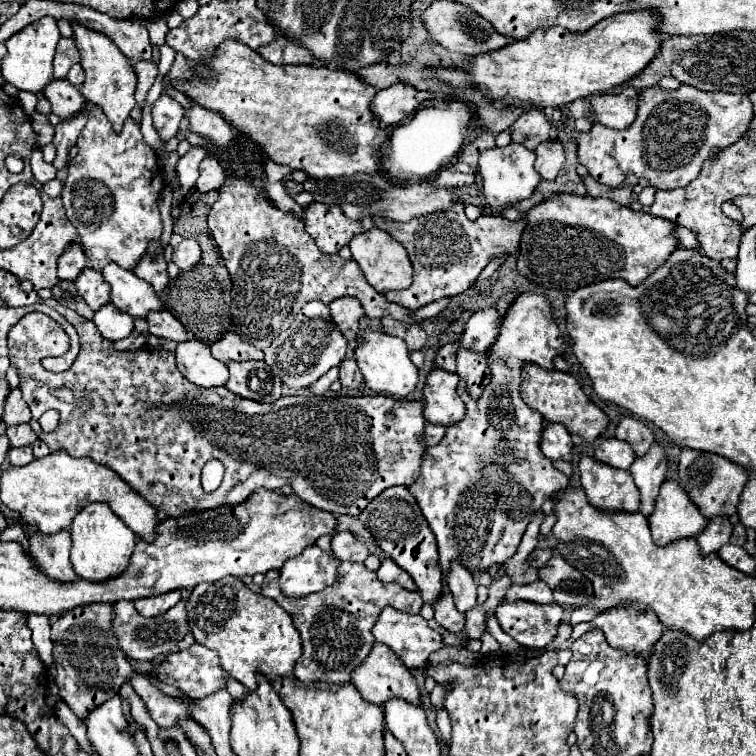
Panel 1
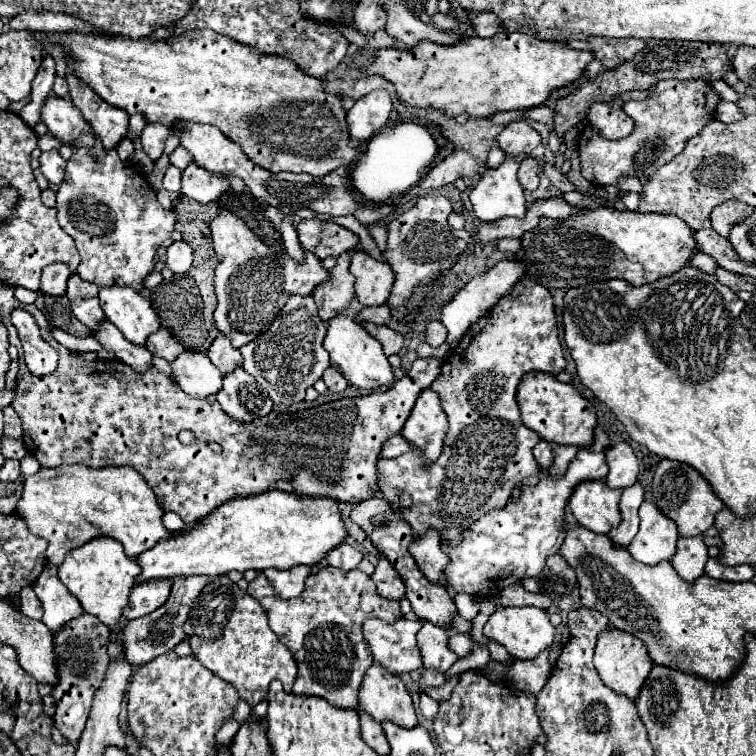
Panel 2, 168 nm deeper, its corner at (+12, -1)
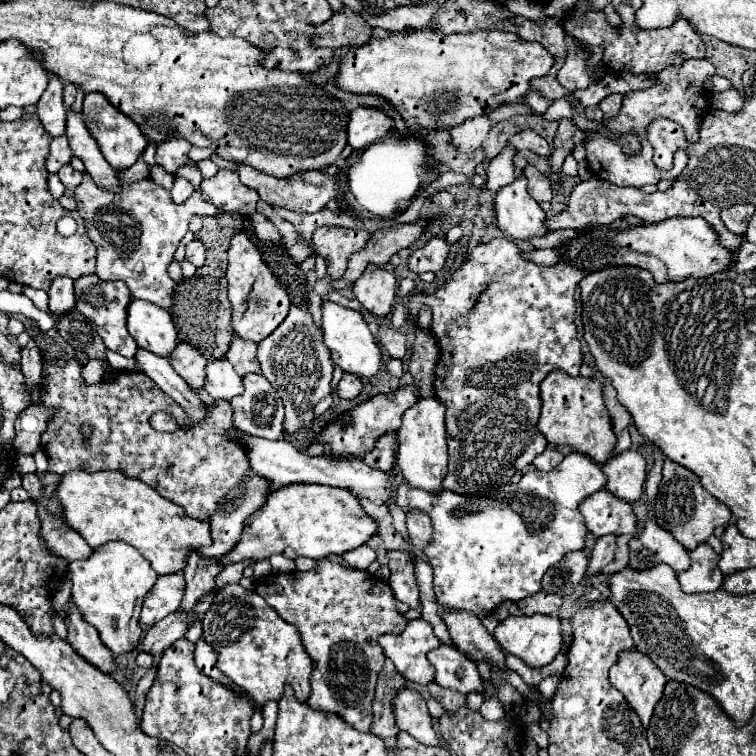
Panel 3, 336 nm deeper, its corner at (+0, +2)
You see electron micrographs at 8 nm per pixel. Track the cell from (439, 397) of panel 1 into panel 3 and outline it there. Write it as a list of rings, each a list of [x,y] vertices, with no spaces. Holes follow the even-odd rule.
[[[436,397],[418,399],[404,415],[402,427],[398,429],[398,465],[402,469],[404,481],[412,487],[424,489],[432,495],[442,491],[442,479],[446,477],[448,449],[446,449],[446,429],[444,429],[444,405]]]

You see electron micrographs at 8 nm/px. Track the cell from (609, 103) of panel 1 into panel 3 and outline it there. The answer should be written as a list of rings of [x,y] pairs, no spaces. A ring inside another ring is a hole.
[[[612,93],[612,95],[608,95],[608,97],[600,103],[600,109],[604,111],[606,117],[614,117],[614,115],[620,111],[620,107],[622,107],[622,95],[620,95],[620,93]]]

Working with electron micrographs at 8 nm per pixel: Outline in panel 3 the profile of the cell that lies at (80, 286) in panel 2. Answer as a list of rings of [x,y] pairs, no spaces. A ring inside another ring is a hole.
[[[84,275],[74,281],[74,293],[76,293],[76,309],[86,317],[86,321],[96,325],[96,331],[106,343],[106,347],[124,357],[134,357],[138,351],[136,341],[132,341],[126,329],[126,317],[128,317],[126,311],[132,301],[128,287],[122,281],[100,281],[98,275]]]

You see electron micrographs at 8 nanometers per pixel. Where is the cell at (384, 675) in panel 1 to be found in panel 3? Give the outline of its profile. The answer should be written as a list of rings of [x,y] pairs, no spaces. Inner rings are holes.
[[[402,689],[396,697],[394,715],[396,715],[396,725],[400,731],[406,731],[422,745],[438,745],[438,737],[432,729],[432,717],[420,693]]]

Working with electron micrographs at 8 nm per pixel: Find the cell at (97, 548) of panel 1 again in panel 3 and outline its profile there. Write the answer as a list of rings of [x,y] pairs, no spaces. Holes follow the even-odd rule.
[[[112,541],[96,549],[90,559],[70,563],[68,577],[72,579],[72,603],[80,611],[82,619],[98,631],[102,643],[114,655],[132,653],[142,637],[138,621],[142,601],[158,577],[148,559],[128,543]]]

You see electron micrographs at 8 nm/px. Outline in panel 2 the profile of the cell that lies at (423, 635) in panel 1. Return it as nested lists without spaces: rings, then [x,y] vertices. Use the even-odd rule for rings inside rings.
[[[378,618],[364,622],[364,640],[368,642],[374,662],[388,668],[392,674],[410,672],[422,666],[416,634],[420,622],[400,618],[394,624],[386,624]]]

